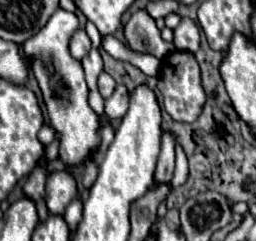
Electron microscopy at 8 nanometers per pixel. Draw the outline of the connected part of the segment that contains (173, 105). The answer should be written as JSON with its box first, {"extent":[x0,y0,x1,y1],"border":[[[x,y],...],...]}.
{"extent":[158,50,206,122],"border":[[[175,50],[162,62],[158,88],[164,96],[164,108],[174,120],[194,122],[206,102],[201,72],[192,53]]]}

